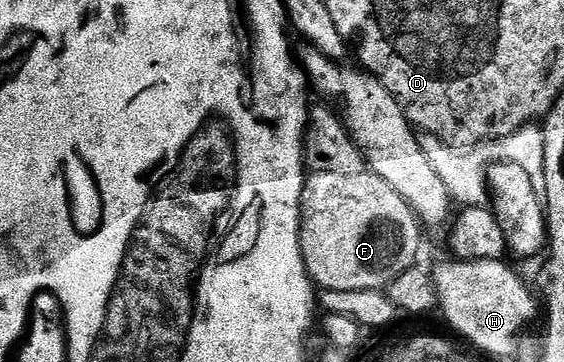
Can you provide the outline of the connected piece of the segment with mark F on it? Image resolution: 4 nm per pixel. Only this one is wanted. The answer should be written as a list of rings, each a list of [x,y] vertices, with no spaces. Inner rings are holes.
[[[363,172],[359,175],[327,175],[326,173],[309,173],[301,192],[301,258],[305,270],[309,273],[310,282],[321,289],[331,291],[367,291],[368,289],[384,290],[401,273],[418,264],[417,252],[421,249],[421,232],[423,226],[413,214],[413,209],[397,194],[395,187],[383,183],[379,175]]]

